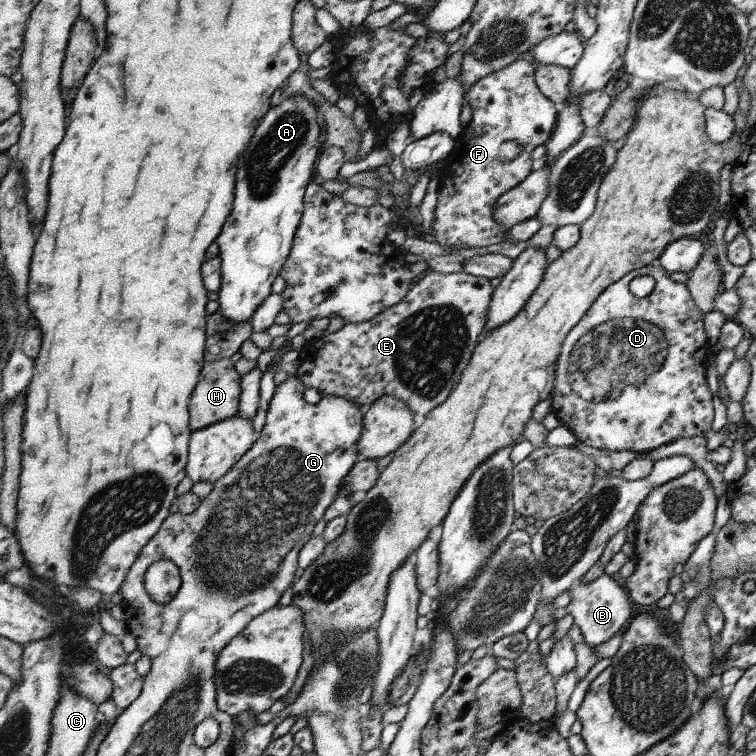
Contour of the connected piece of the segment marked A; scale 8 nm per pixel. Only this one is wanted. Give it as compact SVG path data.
M303 96L291 97L268 110L264 120L256 128L252 142L242 154L236 172L234 208L218 236L222 278L217 302L219 314L225 319L223 323L236 325L250 321L260 304L271 294L272 284L288 259L301 222L305 193L316 172L316 159L323 149L322 130L318 110Z

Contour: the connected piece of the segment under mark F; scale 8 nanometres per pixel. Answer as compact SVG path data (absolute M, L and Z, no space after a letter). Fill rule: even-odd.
M518 59L478 80L465 95L472 117L470 122L463 124L462 133L456 138L453 154L439 170L439 192L430 217L430 237L441 246L488 247L507 240L508 230L502 227L493 215L496 202L507 191L518 187L533 172L536 164L532 161L532 151L552 137L559 118L555 103L538 89L535 70L534 64ZM504 142L514 142L522 147L513 160L503 161L499 158Z

